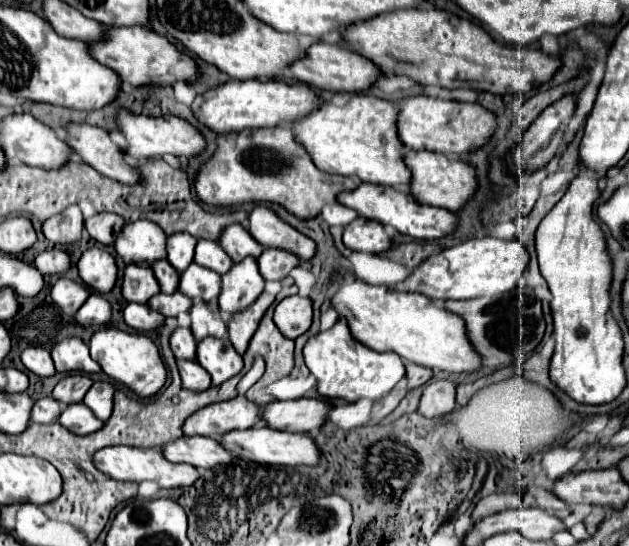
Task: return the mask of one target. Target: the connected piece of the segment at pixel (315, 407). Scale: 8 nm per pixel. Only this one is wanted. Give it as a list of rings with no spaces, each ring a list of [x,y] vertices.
[[[324,399],[272,401],[260,407],[260,417],[270,429],[310,433],[326,421],[328,403]]]

